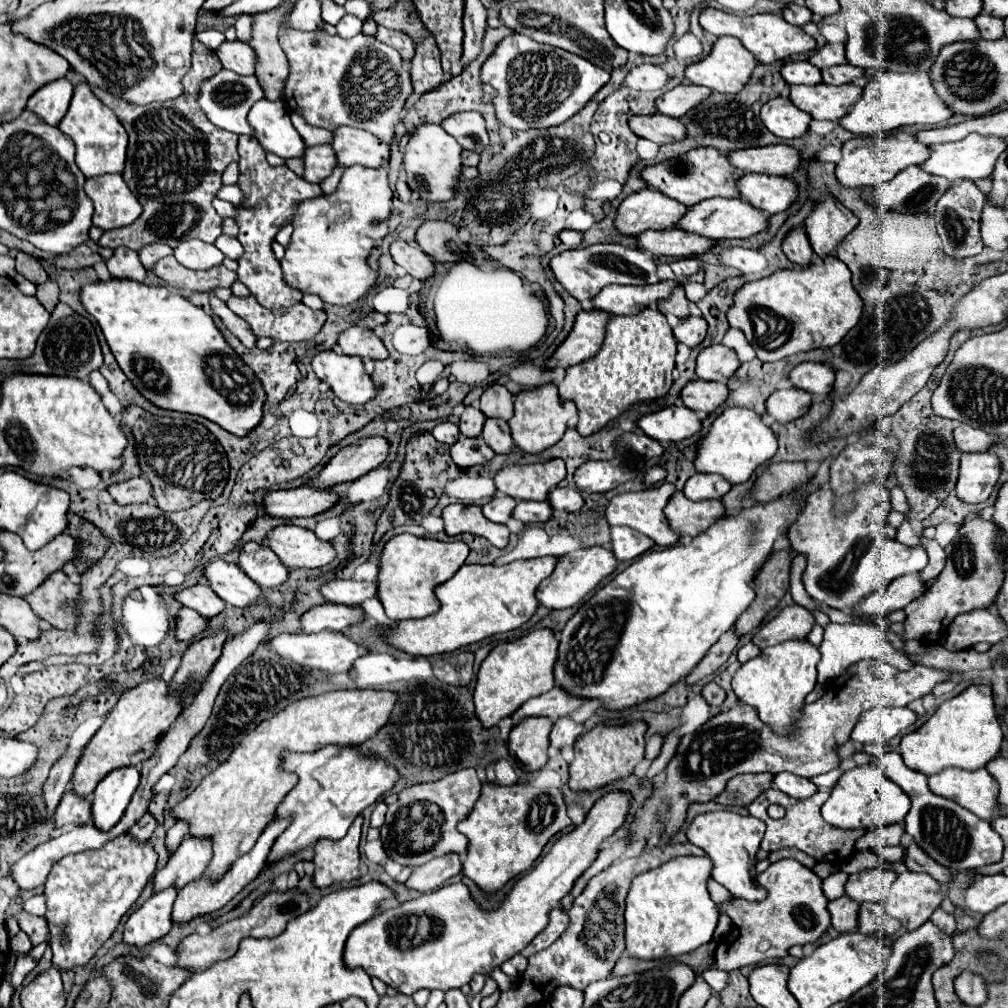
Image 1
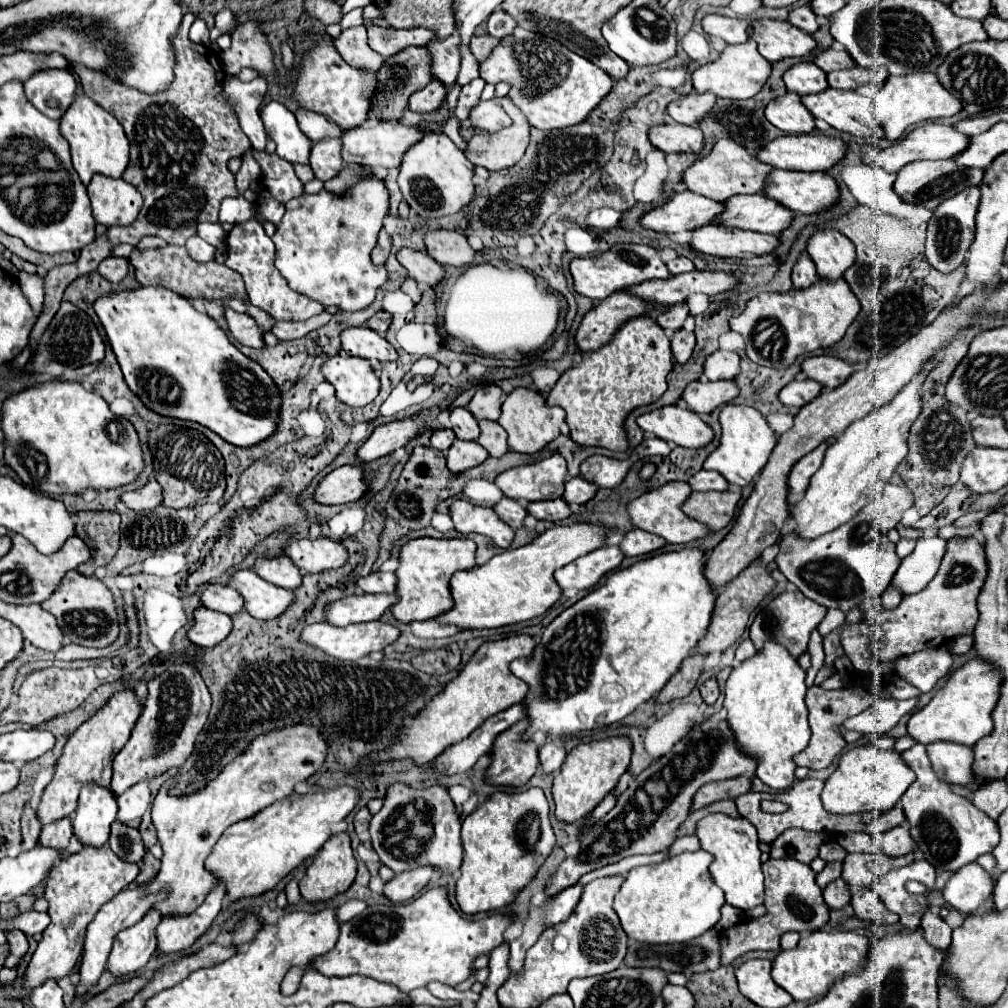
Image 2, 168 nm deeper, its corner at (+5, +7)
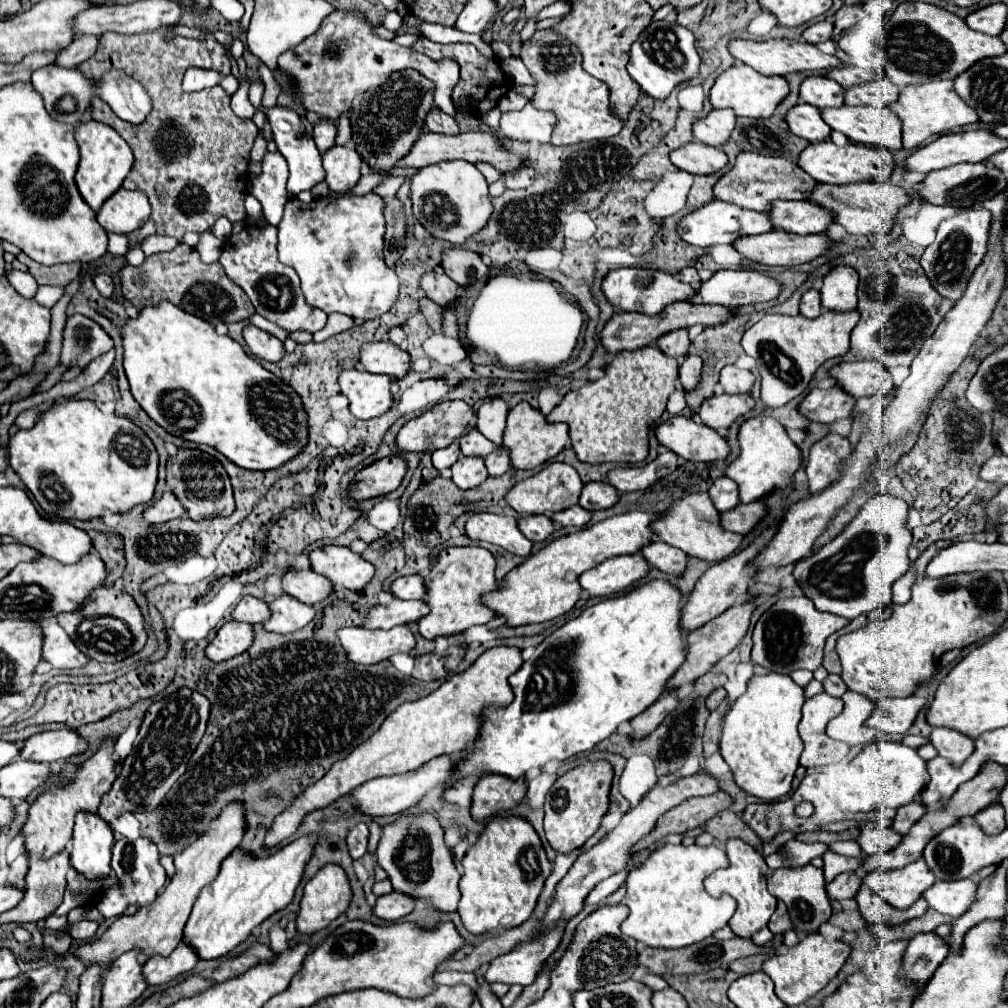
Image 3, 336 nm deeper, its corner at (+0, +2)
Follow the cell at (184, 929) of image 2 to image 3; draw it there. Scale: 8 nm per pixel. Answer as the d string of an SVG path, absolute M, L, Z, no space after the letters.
M181 944L177 946L177 950L173 950L169 958L163 958L163 956L149 958L143 964L143 978L149 986L163 986L179 980L181 974L193 970L195 964L197 964L195 950L189 948L187 944Z

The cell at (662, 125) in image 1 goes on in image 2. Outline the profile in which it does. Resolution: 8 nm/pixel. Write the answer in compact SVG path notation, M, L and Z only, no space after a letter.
M670 121L670 125L650 127L648 137L650 143L664 153L702 149L702 131L692 125L678 125L676 121Z

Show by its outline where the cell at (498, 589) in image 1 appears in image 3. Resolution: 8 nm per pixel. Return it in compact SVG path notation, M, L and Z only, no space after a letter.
M625 512L597 522L591 528L583 528L569 536L553 540L547 548L529 556L523 564L513 568L505 576L505 586L483 598L483 602L499 616L507 618L509 626L523 626L531 622L545 622L567 614L581 598L583 588L579 586L579 576L597 564L613 556L637 554L653 538L651 524L659 520L661 514L653 512Z

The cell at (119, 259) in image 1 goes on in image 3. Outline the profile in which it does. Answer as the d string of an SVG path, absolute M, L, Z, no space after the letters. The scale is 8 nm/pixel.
M97 274L97 276L93 278L93 282L95 282L95 288L97 288L97 292L99 292L101 296L105 296L105 298L111 296L111 292L113 292L113 280L111 280L111 276L107 276L107 274Z

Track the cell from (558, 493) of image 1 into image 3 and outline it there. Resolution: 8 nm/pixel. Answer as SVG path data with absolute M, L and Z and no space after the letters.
M589 482L581 492L581 506L585 510L607 510L619 502L619 492L609 482Z

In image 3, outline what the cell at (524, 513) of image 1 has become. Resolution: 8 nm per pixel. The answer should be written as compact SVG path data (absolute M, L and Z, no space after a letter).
M571 506L571 508L563 510L561 514L551 514L551 520L555 524L561 524L561 526L577 526L577 528L581 528L591 520L591 512L583 510L581 506Z

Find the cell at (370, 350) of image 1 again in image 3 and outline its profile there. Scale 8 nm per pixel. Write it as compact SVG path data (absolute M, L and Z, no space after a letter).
M375 342L361 348L361 366L371 374L387 374L399 380L407 376L409 362L411 356L391 342Z

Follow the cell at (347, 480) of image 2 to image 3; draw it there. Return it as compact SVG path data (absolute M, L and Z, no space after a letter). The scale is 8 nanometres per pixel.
M399 454L381 458L371 466L365 466L357 472L355 480L351 482L351 496L355 500L385 496L399 488L407 472L407 460Z

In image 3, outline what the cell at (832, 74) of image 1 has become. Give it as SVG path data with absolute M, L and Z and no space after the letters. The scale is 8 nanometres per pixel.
M875 80L845 90L845 104L851 106L889 106L899 98L899 88L889 80Z

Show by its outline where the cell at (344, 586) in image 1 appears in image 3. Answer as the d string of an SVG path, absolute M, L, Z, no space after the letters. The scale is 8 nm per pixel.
M403 576L403 578L397 578L391 586L391 592L395 598L401 598L401 600L421 600L425 594L427 594L427 588L423 586L423 578L421 576Z

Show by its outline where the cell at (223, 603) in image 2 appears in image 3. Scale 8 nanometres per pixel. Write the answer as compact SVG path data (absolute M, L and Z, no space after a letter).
M245 596L235 606L235 612L233 612L233 620L249 622L249 624L263 624L269 616L271 616L271 610L269 610L267 602L253 598L253 596Z

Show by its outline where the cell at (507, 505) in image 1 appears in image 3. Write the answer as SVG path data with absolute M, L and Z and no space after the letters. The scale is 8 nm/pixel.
M523 516L519 520L519 530L533 542L543 542L551 536L553 520L549 516Z

